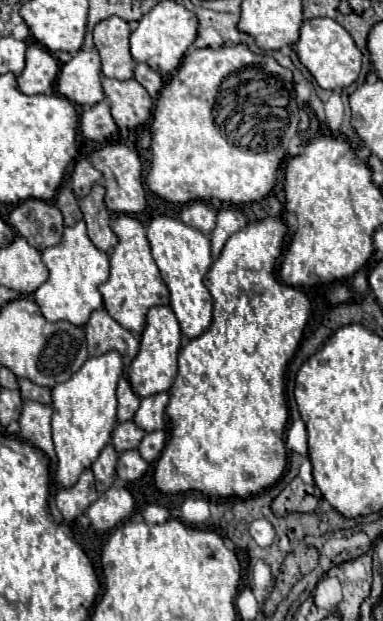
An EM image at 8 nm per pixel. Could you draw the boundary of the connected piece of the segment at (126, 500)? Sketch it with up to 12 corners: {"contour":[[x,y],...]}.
{"contour":[[110,488],[88,508],[94,530],[108,532],[126,520],[134,498]]}

